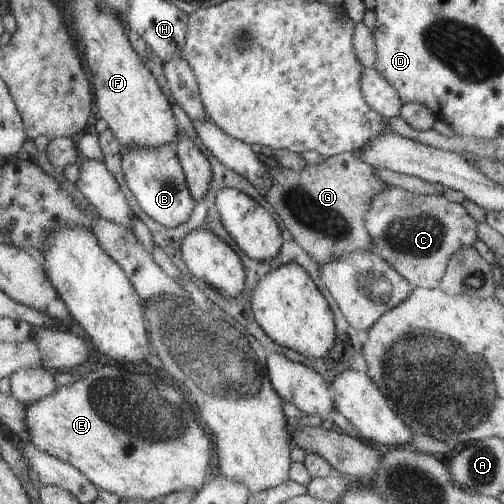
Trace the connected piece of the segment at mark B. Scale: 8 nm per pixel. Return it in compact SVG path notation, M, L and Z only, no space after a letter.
M120 144L119 154L126 184L147 216L167 228L175 228L178 224L189 220L189 215L195 208L195 201L191 198L172 145L163 144L159 148L133 148L133 146Z

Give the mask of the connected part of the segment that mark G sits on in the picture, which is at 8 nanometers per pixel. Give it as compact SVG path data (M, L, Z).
M351 152L333 155L326 158L320 164L305 164L305 166L297 172L281 166L279 166L279 168L266 167L267 170L269 170L269 176L271 176L271 186L260 193L264 196L264 199L271 208L273 208L275 214L279 217L279 220L281 220L283 226L287 229L287 232L291 235L291 238L293 238L293 240L301 246L301 248L316 261L317 264L325 264L325 262L329 262L329 260L333 260L333 258L339 258L339 256L343 256L343 254L349 254L349 252L355 252L355 250L358 249L367 250L371 243L371 236L367 234L367 230L365 230L365 226L363 226L363 216L365 216L365 212L367 212L367 204L371 202L371 198L373 198L375 194L383 192L383 188L388 188L388 185L379 180L379 178L375 178L375 174L373 174L374 168L371 168L369 164L363 164L363 161L359 160Z

